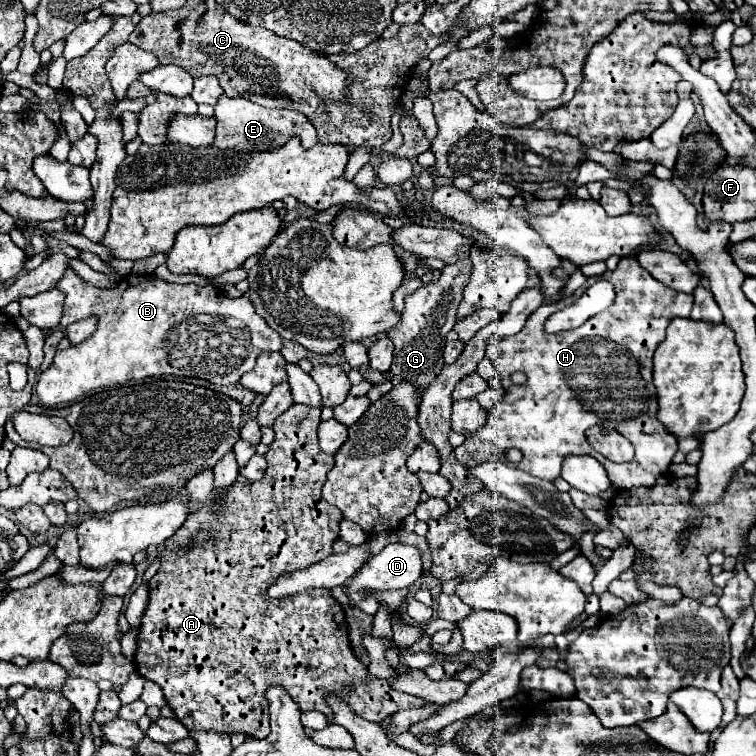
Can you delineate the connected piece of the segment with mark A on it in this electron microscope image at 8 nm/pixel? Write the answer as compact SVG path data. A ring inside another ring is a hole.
M293 403L283 415L277 417L275 425L273 425L273 431L275 431L275 441L269 445L269 453L267 453L267 473L263 479L259 481L235 481L227 493L225 493L225 501L227 501L227 511L213 517L211 515L211 507L209 505L203 505L201 509L189 513L189 517L185 519L185 523L181 525L181 529L175 531L175 535L165 541L165 547L159 549L159 559L161 559L161 567L159 571L151 577L149 581L149 603L147 603L147 609L145 609L145 615L141 619L141 629L139 629L139 647L137 647L137 653L135 653L135 663L137 663L137 673L141 677L147 677L151 681L155 681L163 693L165 693L165 701L167 705L171 707L171 711L175 713L175 717L185 725L185 729L189 733L193 731L217 731L217 733L245 733L245 735L251 735L251 737L257 737L257 739L265 739L269 735L269 705L267 705L267 699L263 697L265 689L271 685L271 683L281 683L291 699L299 705L301 711L309 711L309 709L317 709L321 713L325 713L331 721L331 709L327 707L325 703L325 693L327 691L335 691L357 715L361 715L363 719L367 721L383 721L387 715L391 713L397 713L401 709L411 709L411 707L421 707L425 705L427 701L421 699L421 697L413 697L413 695L405 695L401 691L393 691L391 683L387 679L367 679L367 667L353 655L353 649L351 649L351 643L349 643L349 633L347 633L347 621L345 621L345 611L343 607L331 597L331 593L327 589L315 589L315 591L309 591L309 593L301 593L297 599L281 599L281 601L273 601L269 595L265 595L263 591L275 581L275 577L279 577L281 573L287 573L287 571L297 571L297 569L305 569L309 567L311 563L317 563L321 559L325 559L329 553L331 553L331 547L333 543L337 541L339 537L339 521L343 519L341 511L337 511L337 507L325 503L325 499L321 497L321 487L327 479L327 473L333 469L333 463L335 459L331 455L325 455L319 445L317 445L317 429L319 429L319 423L321 423L321 409L315 409L315 407L305 407L305 405L297 405ZM197 527L203 527L211 533L211 539L205 541L203 545L195 547L193 551L187 551L187 553L177 553L177 547L181 547L181 535L193 535L197 531ZM343 683L351 683L353 685L353 691L349 695L343 695L341 689L343 689Z

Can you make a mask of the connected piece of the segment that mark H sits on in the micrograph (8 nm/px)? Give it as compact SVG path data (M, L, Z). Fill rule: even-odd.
M621 259L617 269L605 271L601 279L611 281L613 287L617 289L615 303L607 311L587 319L581 327L573 331L553 333L553 335L547 333L543 329L543 323L555 311L555 307L541 305L537 311L529 315L525 327L517 335L509 339L493 341L499 351L495 365L497 365L501 383L505 387L505 397L499 403L495 403L495 407L487 413L487 423L477 433L471 433L463 445L453 449L453 455L463 467L471 469L477 463L497 459L497 455L493 455L493 443L509 443L509 447L523 447L523 461L517 467L547 481L555 481L561 475L563 459L573 453L587 453L597 457L605 465L609 479L623 489L631 489L637 485L651 487L655 479L667 471L671 457L677 453L677 439L673 439L673 435L669 435L669 431L665 431L661 427L661 421L657 419L657 391L653 387L653 369L651 369L653 351L657 343L665 339L665 329L671 323L671 319L689 317L693 307L693 295L679 293L675 289L665 287L663 283L653 279L643 267L639 267L635 259ZM515 371L521 371L527 375L527 381L523 385L515 385L511 381L509 375ZM593 425L617 427L619 433L627 437L635 447L633 461L613 463L603 455L599 455L585 437L585 431Z

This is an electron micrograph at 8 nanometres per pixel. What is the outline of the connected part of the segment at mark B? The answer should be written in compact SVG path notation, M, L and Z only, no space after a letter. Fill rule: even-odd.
M71 267L57 281L57 289L65 293L61 326L89 316L98 318L97 331L81 345L63 349L55 353L55 359L47 371L39 375L35 393L43 407L57 407L61 403L71 403L91 391L99 391L122 386L129 379L143 379L151 375L185 375L201 377L217 385L233 385L245 371L251 371L255 359L265 351L281 351L283 339L273 331L265 319L255 313L249 297L229 299L215 287L199 287L195 283L177 285L165 283L155 275L127 275L117 287L99 289L85 283Z

